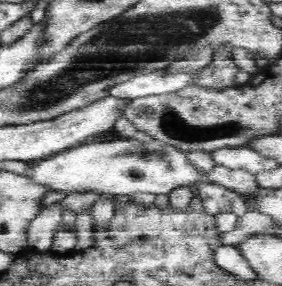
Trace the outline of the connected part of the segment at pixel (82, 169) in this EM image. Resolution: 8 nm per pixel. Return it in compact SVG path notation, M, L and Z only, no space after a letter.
M122 138L116 142L92 142L69 148L61 153L42 159L30 171L34 180L47 184L51 190L92 190L98 193L112 193L128 195L136 190L164 195L172 189L190 187L194 191L194 184L206 182L192 165L186 163L184 153L178 149L152 139L141 142L132 138Z

